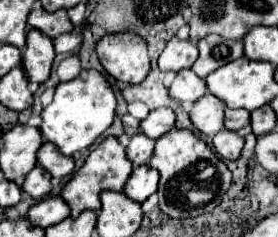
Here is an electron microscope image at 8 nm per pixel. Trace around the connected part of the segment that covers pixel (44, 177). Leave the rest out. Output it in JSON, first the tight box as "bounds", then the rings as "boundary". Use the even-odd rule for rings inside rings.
{"bounds":[21,167,51,199],"boundary":[[[35,167],[21,183],[21,191],[33,199],[43,199],[51,191],[51,175],[41,167]]]}

